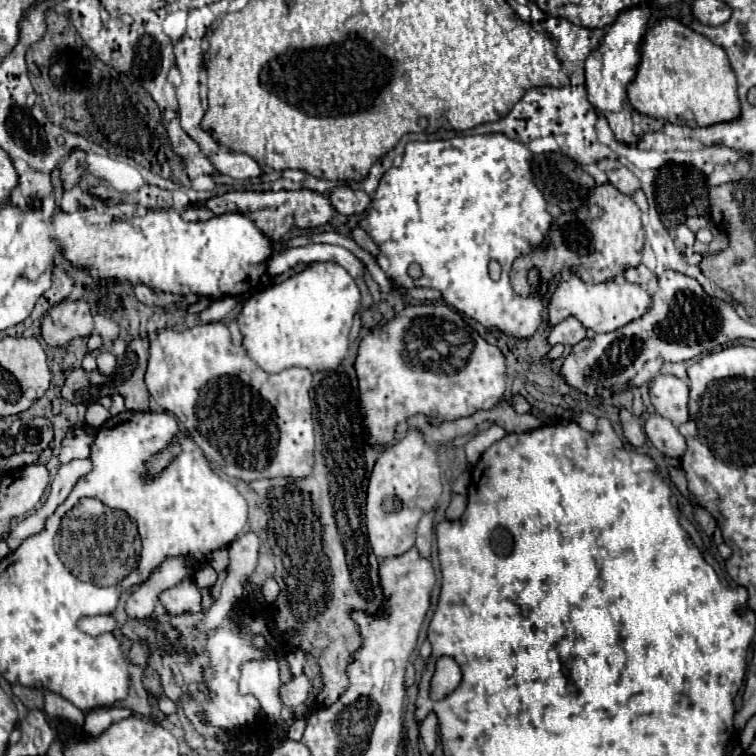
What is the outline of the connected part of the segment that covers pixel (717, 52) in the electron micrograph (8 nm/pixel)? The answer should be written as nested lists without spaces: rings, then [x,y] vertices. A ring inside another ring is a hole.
[[[663,18],[645,32],[641,60],[627,96],[637,112],[679,126],[709,126],[739,116],[737,80],[725,50],[673,18]]]

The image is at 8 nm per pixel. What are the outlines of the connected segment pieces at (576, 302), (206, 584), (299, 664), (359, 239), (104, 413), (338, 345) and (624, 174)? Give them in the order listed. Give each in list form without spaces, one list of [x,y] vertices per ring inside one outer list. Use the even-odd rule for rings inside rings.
[[[565,272],[563,282],[557,286],[549,304],[549,322],[555,326],[567,316],[577,316],[585,328],[595,330],[597,334],[605,334],[641,318],[649,310],[649,306],[651,296],[637,284],[629,284],[625,280],[621,284],[615,280],[609,280],[605,284],[585,284],[583,280],[577,280],[573,272]]]
[[[201,564],[201,566],[197,568],[197,572],[195,572],[195,582],[197,582],[201,588],[209,590],[209,588],[213,588],[213,586],[217,584],[217,572],[215,572],[209,564]]]
[[[301,649],[289,651],[287,661],[289,662],[292,676],[299,676],[299,674],[304,673],[306,659],[305,653]]]
[[[356,227],[352,232],[352,236],[353,240],[355,240],[361,248],[369,250],[371,254],[377,254],[377,246],[375,246],[375,242],[369,238],[368,234],[361,227]]]
[[[91,404],[89,408],[87,408],[87,414],[85,414],[85,422],[89,424],[89,426],[95,426],[95,428],[99,428],[107,418],[109,418],[111,414],[109,414],[109,410],[107,408],[103,408],[101,404]]]
[[[313,262],[303,272],[293,274],[293,278],[245,300],[237,320],[243,334],[243,348],[265,372],[281,372],[293,366],[307,368],[313,374],[335,370],[347,354],[349,330],[359,306],[359,288],[343,266],[335,262]]]
[[[605,158],[603,170],[605,170],[609,182],[611,182],[619,192],[623,192],[623,194],[633,194],[635,190],[641,188],[637,176],[635,176],[631,170],[627,170],[619,160]]]

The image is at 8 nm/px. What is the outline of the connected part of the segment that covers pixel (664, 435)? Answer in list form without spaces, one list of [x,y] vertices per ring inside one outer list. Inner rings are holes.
[[[653,414],[647,418],[645,432],[647,432],[647,438],[651,440],[651,444],[665,456],[681,458],[687,450],[687,444],[685,444],[685,438],[681,436],[681,432],[667,418],[663,418],[659,414]]]

